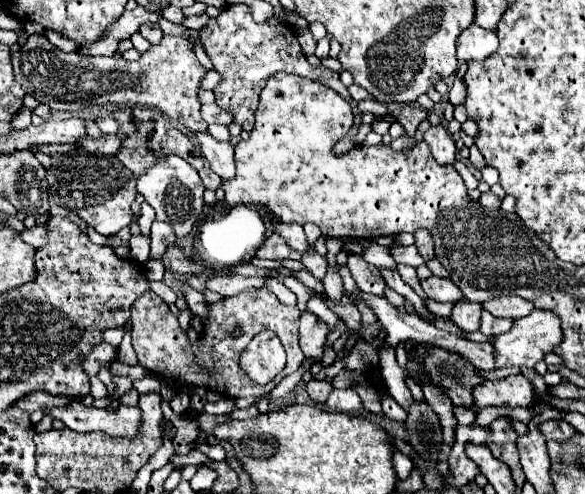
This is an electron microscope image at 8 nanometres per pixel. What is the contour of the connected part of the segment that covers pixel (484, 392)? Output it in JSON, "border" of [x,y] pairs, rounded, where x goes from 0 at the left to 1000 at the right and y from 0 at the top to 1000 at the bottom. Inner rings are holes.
{"border":[[[872,759],[855,771],[827,771],[807,787],[810,828],[844,824],[906,824],[916,816],[909,779],[892,759]]]}

